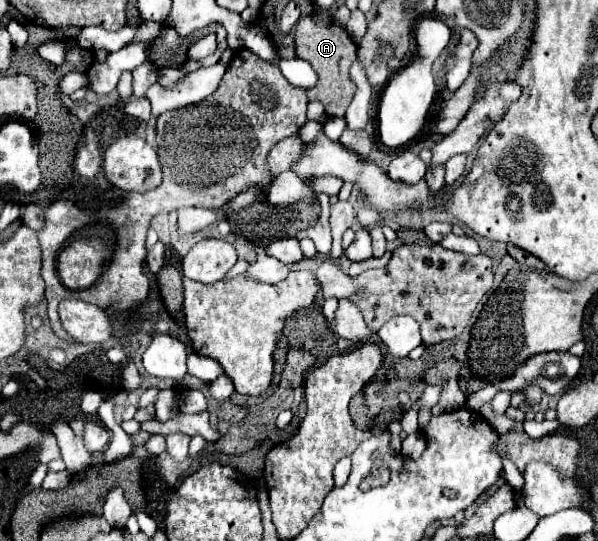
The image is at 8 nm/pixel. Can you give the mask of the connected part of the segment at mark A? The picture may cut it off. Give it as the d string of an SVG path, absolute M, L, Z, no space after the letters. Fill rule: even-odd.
M305 16L295 26L295 54L297 58L307 60L319 76L317 84L307 88L307 98L321 100L327 116L343 116L355 94L355 84L349 80L349 66L357 54L357 46L349 38L347 30L339 24L321 26L313 20L313 16Z

